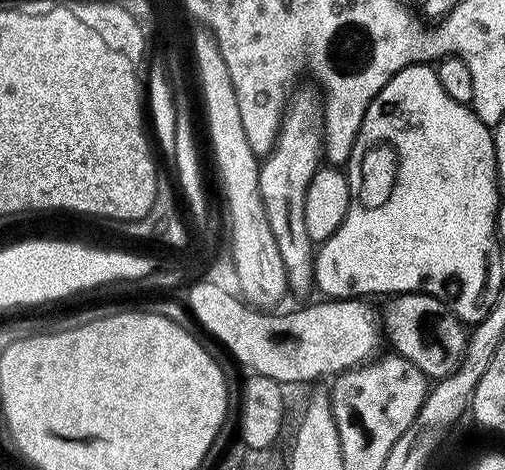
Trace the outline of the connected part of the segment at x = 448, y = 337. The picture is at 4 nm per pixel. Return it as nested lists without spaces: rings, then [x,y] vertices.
[[[403,293],[392,296],[383,309],[383,331],[398,356],[415,364],[426,378],[438,381],[450,376],[462,363],[468,330],[449,308],[429,293]]]

